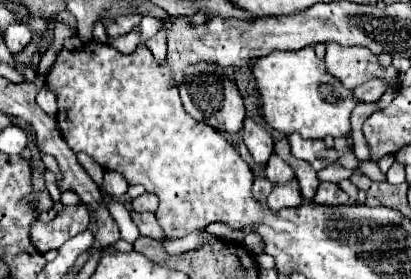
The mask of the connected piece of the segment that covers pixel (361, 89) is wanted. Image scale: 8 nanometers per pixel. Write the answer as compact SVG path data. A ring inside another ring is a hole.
M372 78L372 80L366 80L364 84L360 84L358 88L354 88L354 96L362 102L372 102L372 100L378 100L386 90L388 90L388 80L384 78Z

